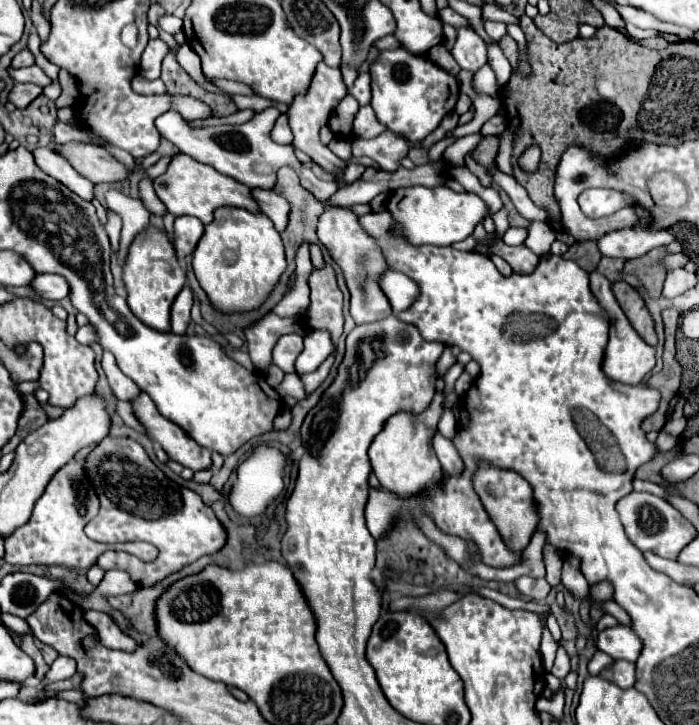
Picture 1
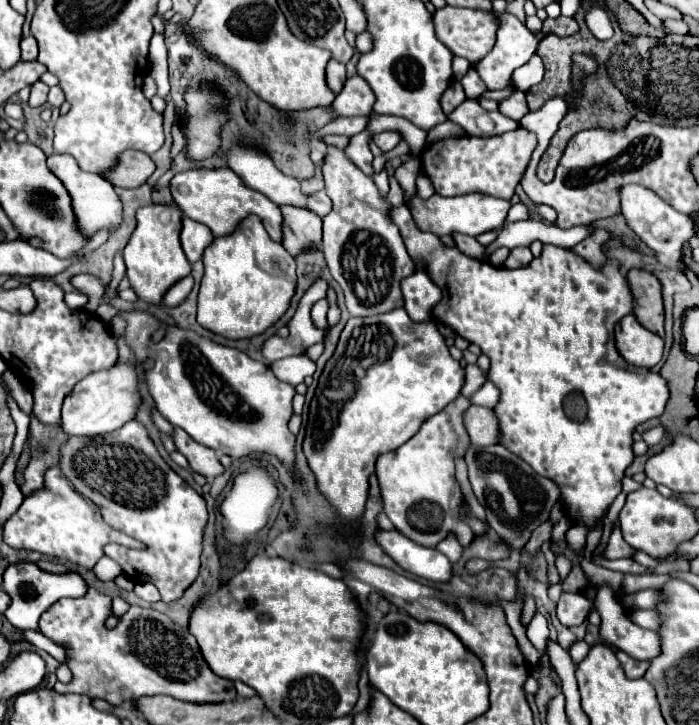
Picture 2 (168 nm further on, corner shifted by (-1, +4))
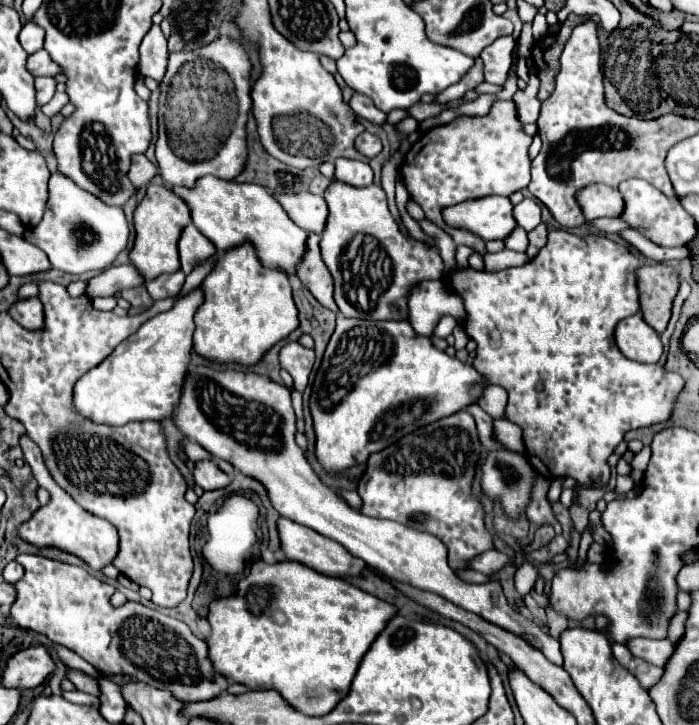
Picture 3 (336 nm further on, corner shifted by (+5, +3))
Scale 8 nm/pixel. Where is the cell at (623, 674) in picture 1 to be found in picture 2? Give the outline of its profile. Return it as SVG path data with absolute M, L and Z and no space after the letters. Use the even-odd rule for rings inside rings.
M617 652L617 658L619 658L619 662L621 662L621 666L623 666L623 670L625 670L625 674L629 676L629 678L641 678L645 672L647 672L647 668L649 668L649 662L641 662L641 660L635 660L635 658L631 658L631 656L627 656L625 652Z

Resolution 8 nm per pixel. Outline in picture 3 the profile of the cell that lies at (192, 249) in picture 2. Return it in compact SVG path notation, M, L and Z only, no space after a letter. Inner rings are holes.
M189 223L183 233L181 233L181 239L179 239L179 257L181 257L181 271L187 275L193 271L195 265L199 265L201 261L209 259L215 255L215 247L213 243L201 235L201 231Z

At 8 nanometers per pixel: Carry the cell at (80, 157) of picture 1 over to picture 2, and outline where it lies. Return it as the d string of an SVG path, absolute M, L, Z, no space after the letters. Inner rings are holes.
M127 150L121 154L119 164L109 172L109 182L121 188L137 188L147 182L147 178L155 172L153 160L145 152Z

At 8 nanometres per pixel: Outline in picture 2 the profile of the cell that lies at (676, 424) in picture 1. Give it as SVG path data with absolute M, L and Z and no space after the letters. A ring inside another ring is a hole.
M657 426L643 433L643 440L648 446L658 444L665 436L663 426Z

